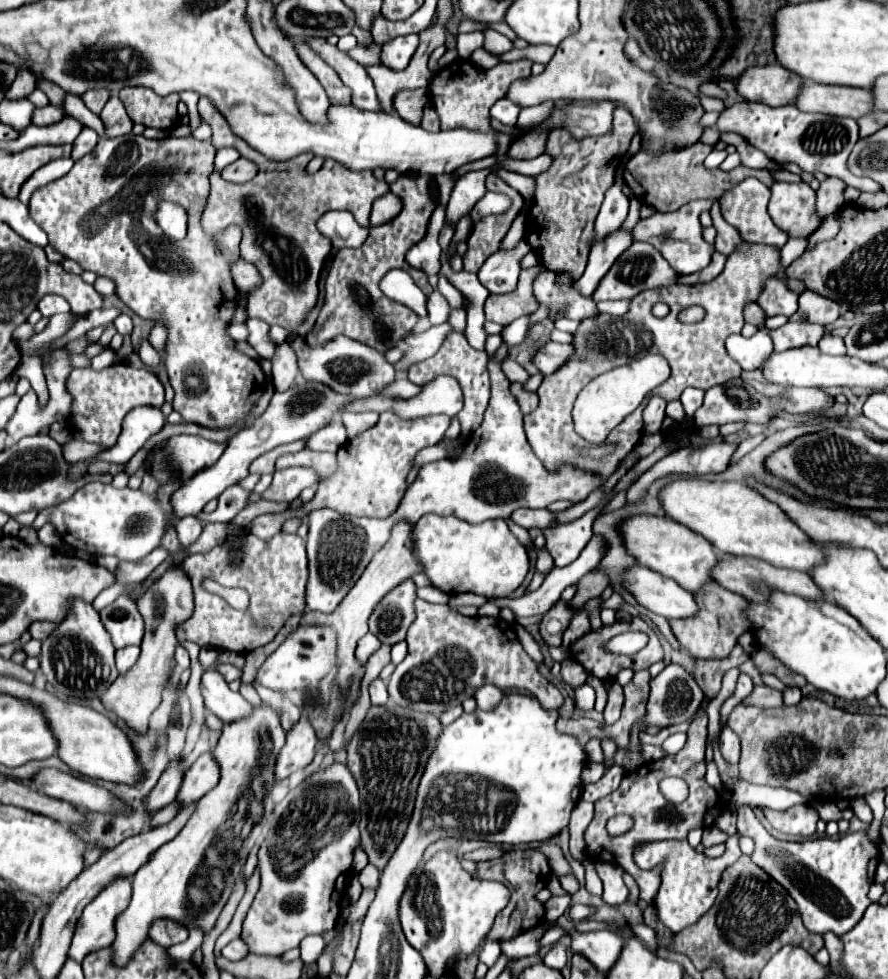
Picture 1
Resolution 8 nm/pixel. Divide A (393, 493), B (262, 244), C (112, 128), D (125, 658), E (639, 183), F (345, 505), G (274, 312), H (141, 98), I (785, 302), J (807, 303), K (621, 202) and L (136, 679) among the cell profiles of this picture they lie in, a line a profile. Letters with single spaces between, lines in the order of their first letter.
A F
B G
C
D
E
H
I
J
K
L

